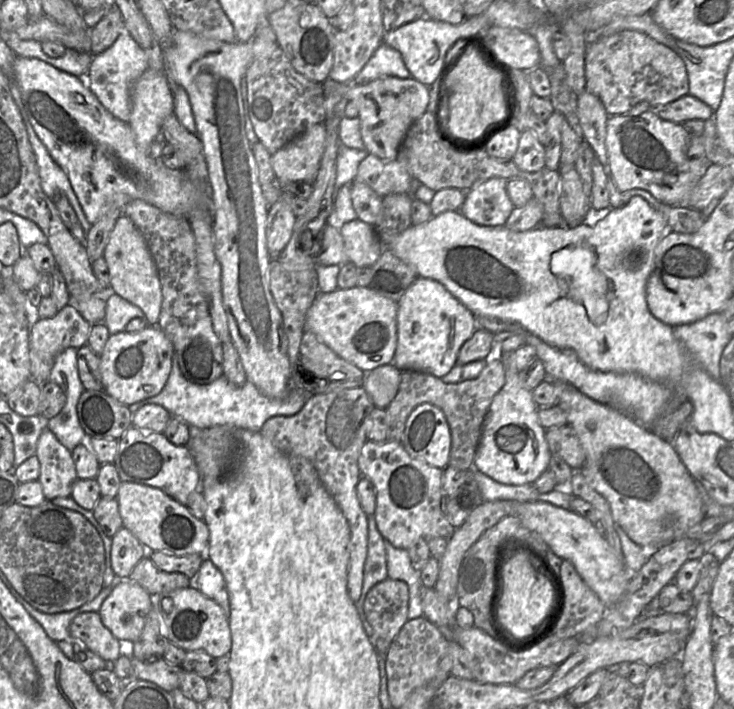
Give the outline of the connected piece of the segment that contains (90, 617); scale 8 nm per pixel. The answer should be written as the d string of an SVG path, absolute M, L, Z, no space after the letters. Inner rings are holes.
M98 612L78 614L70 623L71 637L83 642L90 650L109 663L125 652L121 641L103 624Z

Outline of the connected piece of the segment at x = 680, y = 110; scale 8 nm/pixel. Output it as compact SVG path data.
M686 94L679 99L656 108L655 114L664 120L684 123L691 119L707 120L714 116L712 109L700 99Z

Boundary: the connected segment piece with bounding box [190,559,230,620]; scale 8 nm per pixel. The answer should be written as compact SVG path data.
M204 559L196 575L190 579L190 586L195 586L204 595L214 600L229 620L229 596L224 577L209 559Z

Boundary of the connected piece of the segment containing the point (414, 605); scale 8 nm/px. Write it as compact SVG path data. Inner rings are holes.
M385 540L388 578L404 581L408 586L408 620L423 616L420 571L413 568L406 549L396 548Z

